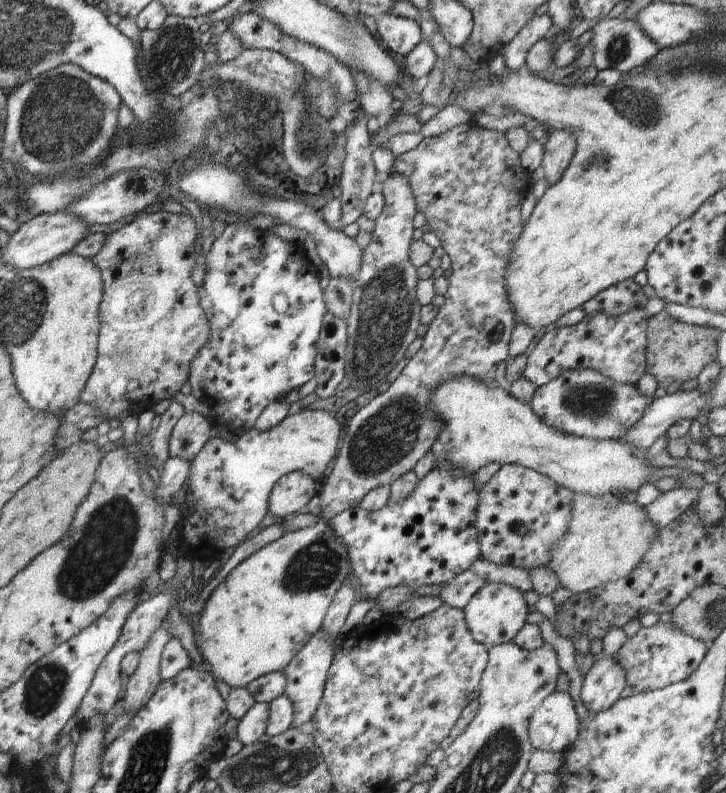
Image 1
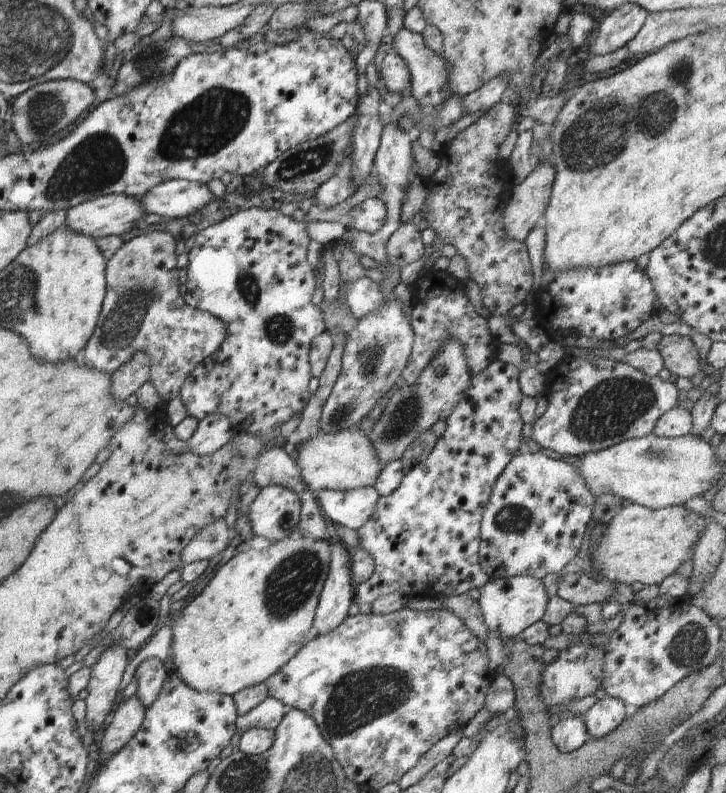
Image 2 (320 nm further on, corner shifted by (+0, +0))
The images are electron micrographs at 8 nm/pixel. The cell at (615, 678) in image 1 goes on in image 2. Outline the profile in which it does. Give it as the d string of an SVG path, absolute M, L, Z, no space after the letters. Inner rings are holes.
M607 695L597 700L596 704L581 718L589 736L593 739L602 739L623 724L627 718L626 714L628 712L626 712L624 702Z

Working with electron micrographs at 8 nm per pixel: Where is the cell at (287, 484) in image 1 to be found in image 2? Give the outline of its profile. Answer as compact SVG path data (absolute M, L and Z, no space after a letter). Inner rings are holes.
M286 486L262 487L254 502L249 506L248 517L252 522L252 530L255 536L262 536L270 543L286 540L291 535L297 533L296 529L301 520L300 498L296 492L292 492Z

